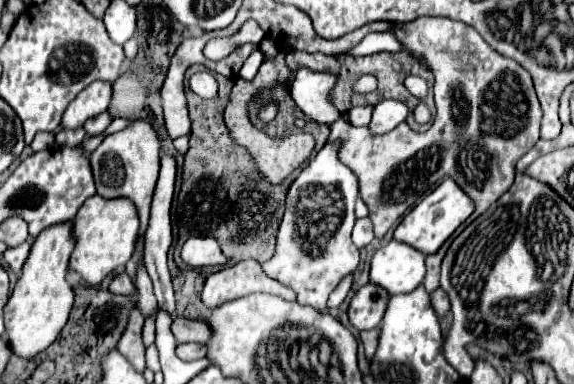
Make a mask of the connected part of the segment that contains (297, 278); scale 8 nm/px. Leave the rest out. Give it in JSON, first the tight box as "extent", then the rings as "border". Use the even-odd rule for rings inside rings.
{"extent":[262,139,360,311],"border":[[[340,139],[326,143],[292,183],[286,197],[286,211],[278,231],[276,253],[270,261],[262,263],[262,269],[268,277],[294,289],[300,305],[310,305],[318,311],[326,311],[326,301],[334,287],[344,275],[352,273],[360,261],[360,251],[350,239],[356,221],[354,203],[358,199],[358,181],[352,169],[338,161],[340,147]],[[334,217],[338,219],[336,223],[332,221]],[[322,223],[328,225],[324,231]],[[316,233],[320,237],[328,233],[328,241],[324,247],[314,247],[312,239],[316,239]]]}

